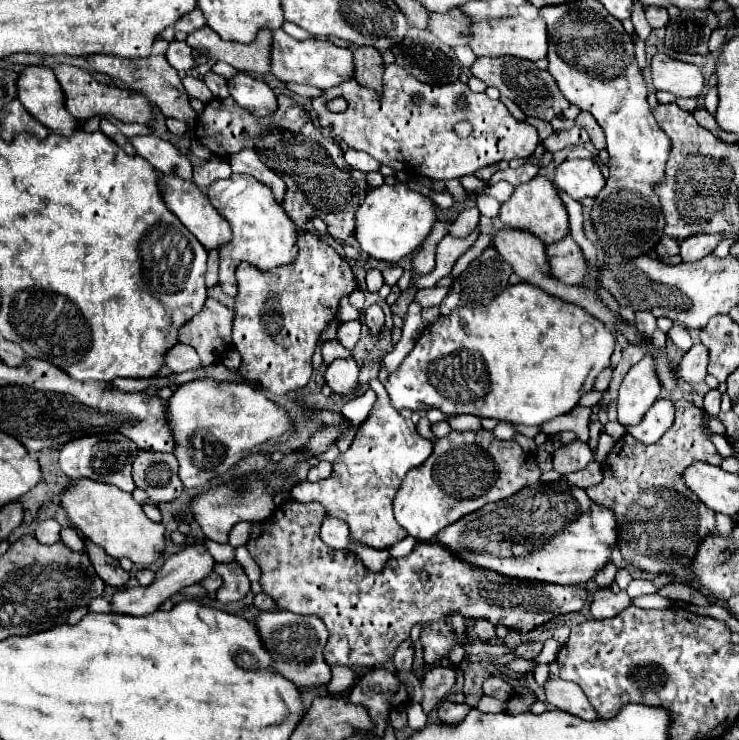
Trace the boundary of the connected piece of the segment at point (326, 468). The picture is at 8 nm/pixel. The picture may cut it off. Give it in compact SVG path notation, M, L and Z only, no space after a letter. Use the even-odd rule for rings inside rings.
M320 461L318 465L310 467L310 471L308 471L308 481L322 481L322 479L330 477L330 473L332 473L332 465L330 465L328 461Z

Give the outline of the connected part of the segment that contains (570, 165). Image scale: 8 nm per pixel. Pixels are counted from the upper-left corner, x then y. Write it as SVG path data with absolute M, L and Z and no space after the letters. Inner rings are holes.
M566 159L556 169L554 185L564 189L576 201L582 201L584 197L596 197L606 185L606 179L592 159Z

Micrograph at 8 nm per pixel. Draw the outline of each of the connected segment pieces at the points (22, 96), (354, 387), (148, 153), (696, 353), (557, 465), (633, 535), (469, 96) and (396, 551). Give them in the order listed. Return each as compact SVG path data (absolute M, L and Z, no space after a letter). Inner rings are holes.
M28 65L18 77L18 99L52 133L70 137L78 121L66 111L64 91L50 67Z
M352 357L336 359L332 365L326 367L324 379L330 383L334 393L340 393L342 397L352 399L358 391L358 373L360 373L360 367Z
M138 135L130 139L136 147L138 155L148 159L160 173L178 175L182 179L192 179L192 163L186 155L178 153L178 149L156 135Z
M700 343L694 345L680 361L678 377L684 379L686 383L702 383L706 379L706 367L708 367L708 349Z
M584 441L566 443L562 449L554 451L554 469L562 475L584 469L592 461L592 451Z
M684 399L674 405L676 421L658 443L646 445L632 435L622 437L602 463L604 481L586 489L590 499L614 509L618 517L620 551L628 563L646 573L686 569L700 543L716 531L716 513L686 487L682 475L696 461L720 465L722 455L702 427L702 411Z
M396 63L384 67L382 95L350 79L324 91L322 97L312 99L312 107L318 113L320 125L348 147L372 155L380 165L388 165L394 171L406 171L414 177L422 175L432 181L460 179L504 159L530 157L538 145L538 131L526 121L516 121L502 101L494 101L486 93L472 93L460 81L448 85L420 83ZM334 97L344 97L348 109L332 113L326 105ZM460 97L466 101L466 107L458 107ZM458 121L470 121L474 125L468 139L456 135L454 125Z
M404 537L402 541L398 541L396 545L392 545L392 547L388 547L386 551L390 553L390 557L394 557L394 559L400 559L400 557L408 557L410 553L412 553L412 549L414 549L414 545L416 545L416 539L414 537Z

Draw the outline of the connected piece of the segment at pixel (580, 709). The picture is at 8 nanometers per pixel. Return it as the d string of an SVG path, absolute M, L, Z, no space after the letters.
M548 679L544 685L544 691L546 691L546 701L554 705L556 709L566 711L586 721L598 719L596 709L590 705L588 697L578 685L570 681L562 681L562 679Z

